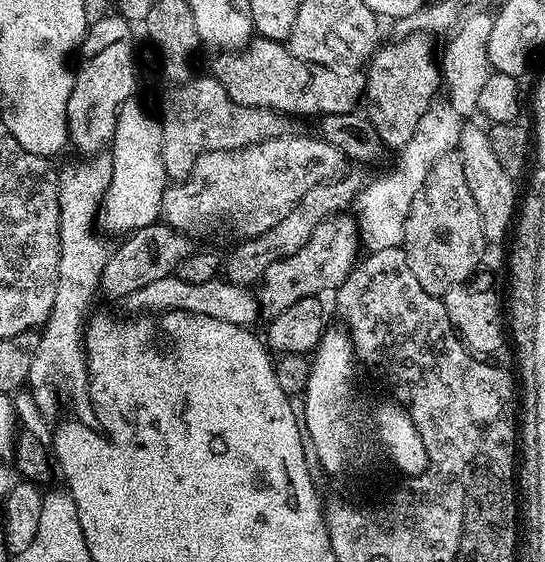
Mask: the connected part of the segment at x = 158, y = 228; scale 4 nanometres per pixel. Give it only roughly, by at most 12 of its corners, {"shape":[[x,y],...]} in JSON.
{"shape":[[165,222],[111,251],[101,295],[125,301],[175,275],[191,237]]}

